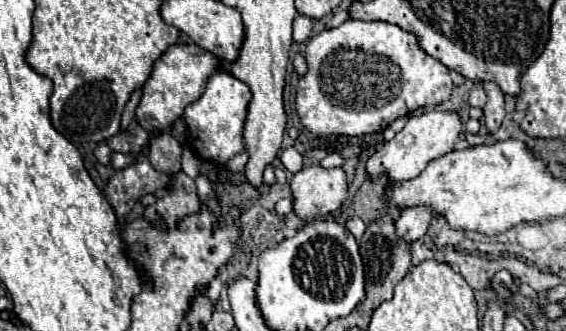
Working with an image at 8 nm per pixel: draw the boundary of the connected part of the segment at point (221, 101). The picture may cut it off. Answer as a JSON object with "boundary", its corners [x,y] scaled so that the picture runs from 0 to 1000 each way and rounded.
{"boundary":[[[376,221],[366,245],[359,293],[352,293],[345,311],[330,317],[323,360],[334,384],[330,426],[337,450],[360,483],[389,492],[396,511],[398,486],[412,468],[429,456],[429,372],[436,347],[436,311],[443,305],[443,269],[436,251],[422,245],[408,221]]]}

